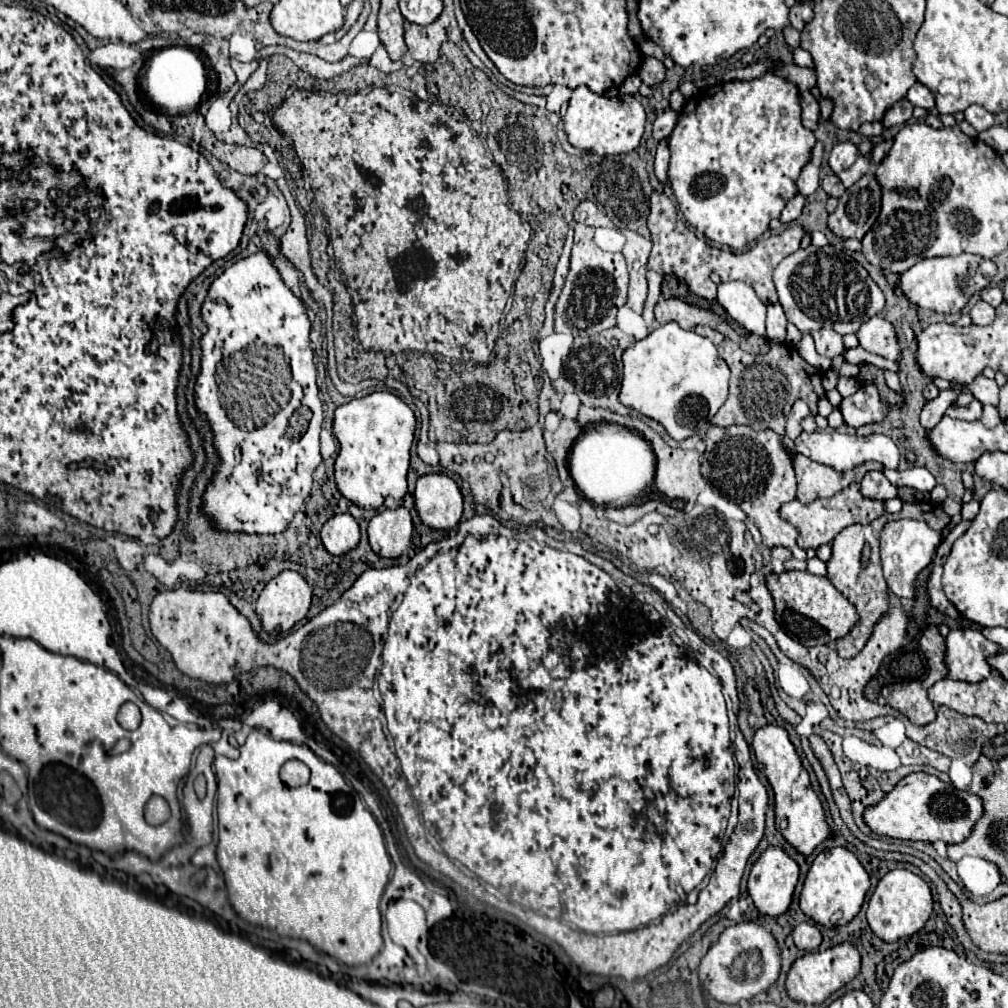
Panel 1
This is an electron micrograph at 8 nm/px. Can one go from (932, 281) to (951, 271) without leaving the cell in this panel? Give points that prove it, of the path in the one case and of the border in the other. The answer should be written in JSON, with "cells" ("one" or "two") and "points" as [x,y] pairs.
{"cells":"one","points":[[941,272]]}

